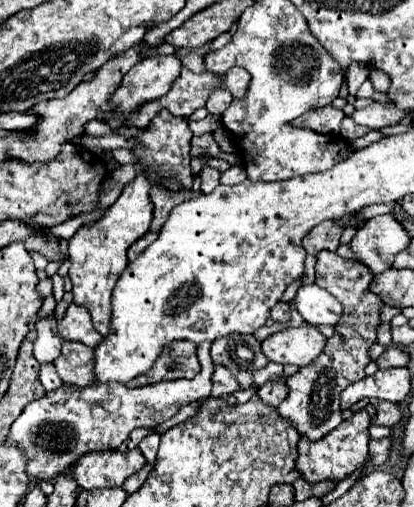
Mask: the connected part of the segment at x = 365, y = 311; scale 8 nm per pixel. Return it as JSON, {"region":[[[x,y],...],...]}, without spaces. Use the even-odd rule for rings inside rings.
{"region":[[[326,249],[318,253],[316,283],[340,301],[344,313],[334,327],[336,333],[326,341],[324,351],[310,365],[300,367],[292,377],[286,379],[288,397],[278,407],[278,413],[284,419],[290,419],[296,425],[298,433],[306,435],[310,441],[324,437],[342,423],[340,393],[346,389],[346,385],[360,381],[364,377],[366,365],[370,363],[368,347],[376,341],[380,309],[384,307],[382,299],[368,289],[372,277],[372,271],[356,259],[344,259],[338,253]]]}

